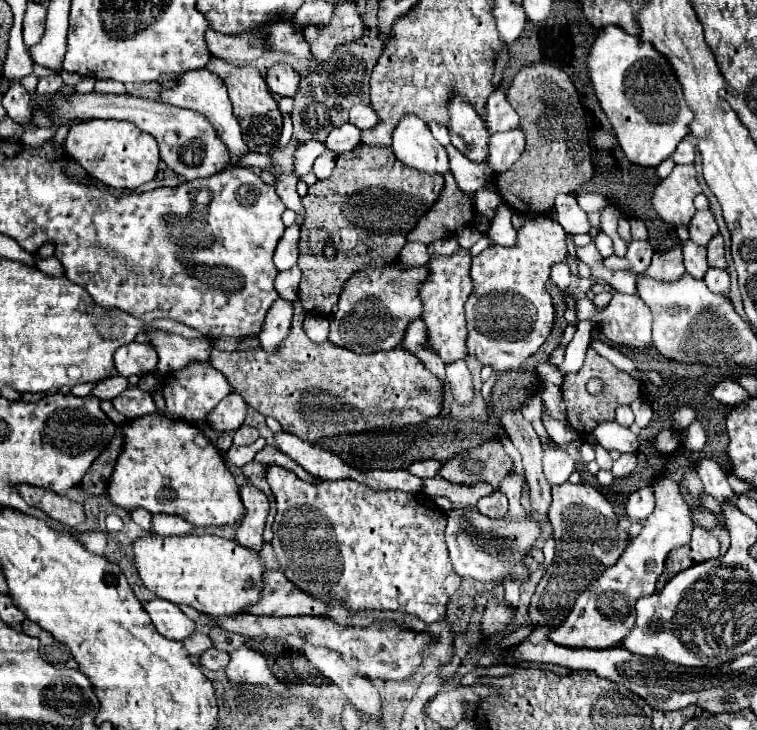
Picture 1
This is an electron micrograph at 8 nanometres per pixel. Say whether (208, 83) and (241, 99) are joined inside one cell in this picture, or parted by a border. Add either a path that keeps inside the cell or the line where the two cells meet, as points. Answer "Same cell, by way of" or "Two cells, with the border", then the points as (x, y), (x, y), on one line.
Two cells, with the border (205, 69), (217, 74), (224, 81), (232, 111), (242, 131), (242, 138), (246, 146), (251, 150), (251, 153)

